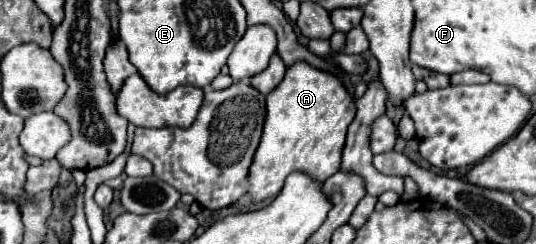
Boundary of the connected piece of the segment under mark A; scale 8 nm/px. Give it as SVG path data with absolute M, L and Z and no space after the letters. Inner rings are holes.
M304 61L292 65L282 83L268 95L264 133L250 165L248 195L260 203L274 199L290 173L302 171L314 181L324 183L340 169L346 129L356 115L356 105L342 81Z

